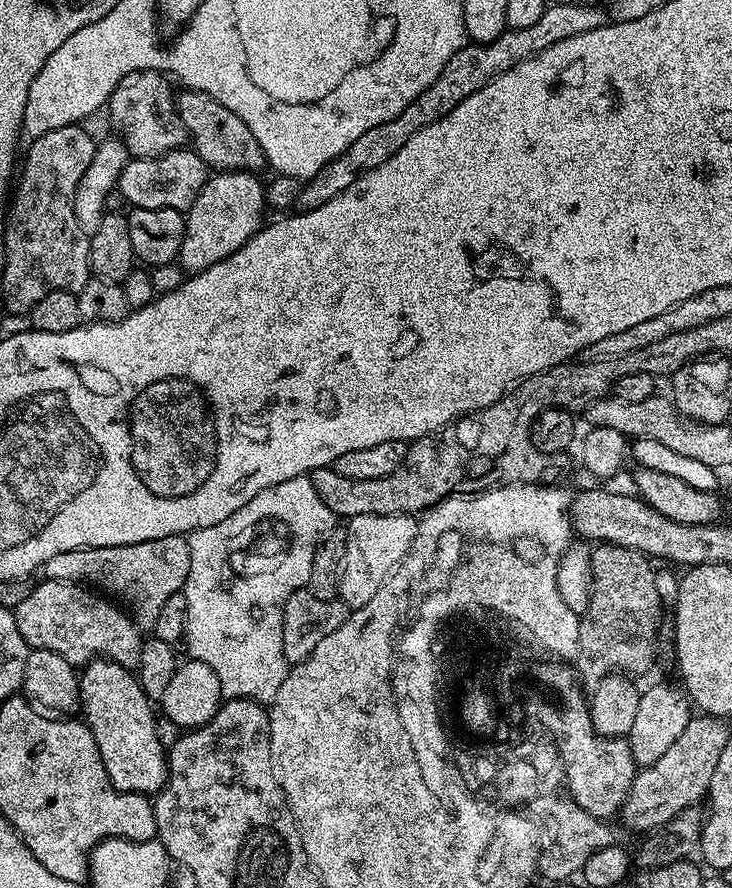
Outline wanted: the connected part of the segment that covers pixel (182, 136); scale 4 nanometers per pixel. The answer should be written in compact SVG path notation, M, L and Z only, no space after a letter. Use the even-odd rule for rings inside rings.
M141 70L130 74L127 80L121 80L120 87L112 91L112 97L106 105L106 113L108 112L113 126L116 127L115 135L124 141L133 157L161 156L164 152L173 152L175 148L185 147L188 132L176 113L174 91L172 92L171 86L168 85L168 80L169 77L163 72Z

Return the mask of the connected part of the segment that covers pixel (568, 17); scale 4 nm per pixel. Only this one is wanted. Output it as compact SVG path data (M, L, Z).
M549 3L548 9L534 22L534 26L526 26L526 30L514 30L508 28L497 40L489 44L477 44L469 42L465 44L454 58L438 74L438 78L430 85L419 98L406 109L398 118L386 122L382 126L374 126L374 130L366 130L358 142L354 142L338 158L334 158L323 168L318 175L313 176L300 189L300 199L298 201L301 209L317 208L330 198L342 194L346 186L350 186L356 181L357 175L361 172L369 172L382 162L389 160L418 130L430 126L438 118L450 114L458 102L470 98L482 86L486 86L498 74L506 74L518 62L554 46L554 42L562 42L566 38L574 38L574 34L586 34L586 30L598 30L606 22L606 16L600 8L583 8L580 4L556 4Z

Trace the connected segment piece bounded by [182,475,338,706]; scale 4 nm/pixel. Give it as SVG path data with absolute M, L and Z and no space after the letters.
M306 475L278 482L278 486L262 490L262 494L254 494L242 510L234 510L234 514L218 522L218 526L188 533L190 570L182 589L188 611L187 655L206 662L206 666L218 674L220 691L225 697L271 705L290 667L282 642L284 603L291 592L307 589L316 545L322 534L331 532L337 524L338 517L318 498L311 475Z

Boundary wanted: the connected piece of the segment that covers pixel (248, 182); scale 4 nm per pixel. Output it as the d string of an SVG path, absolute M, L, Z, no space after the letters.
M216 172L209 175L194 206L188 209L184 217L184 237L178 263L185 273L195 274L230 258L230 254L234 254L239 248L244 248L246 242L260 231L262 227L260 215L266 212L265 185L262 180L260 184L260 178L259 175L250 172Z

